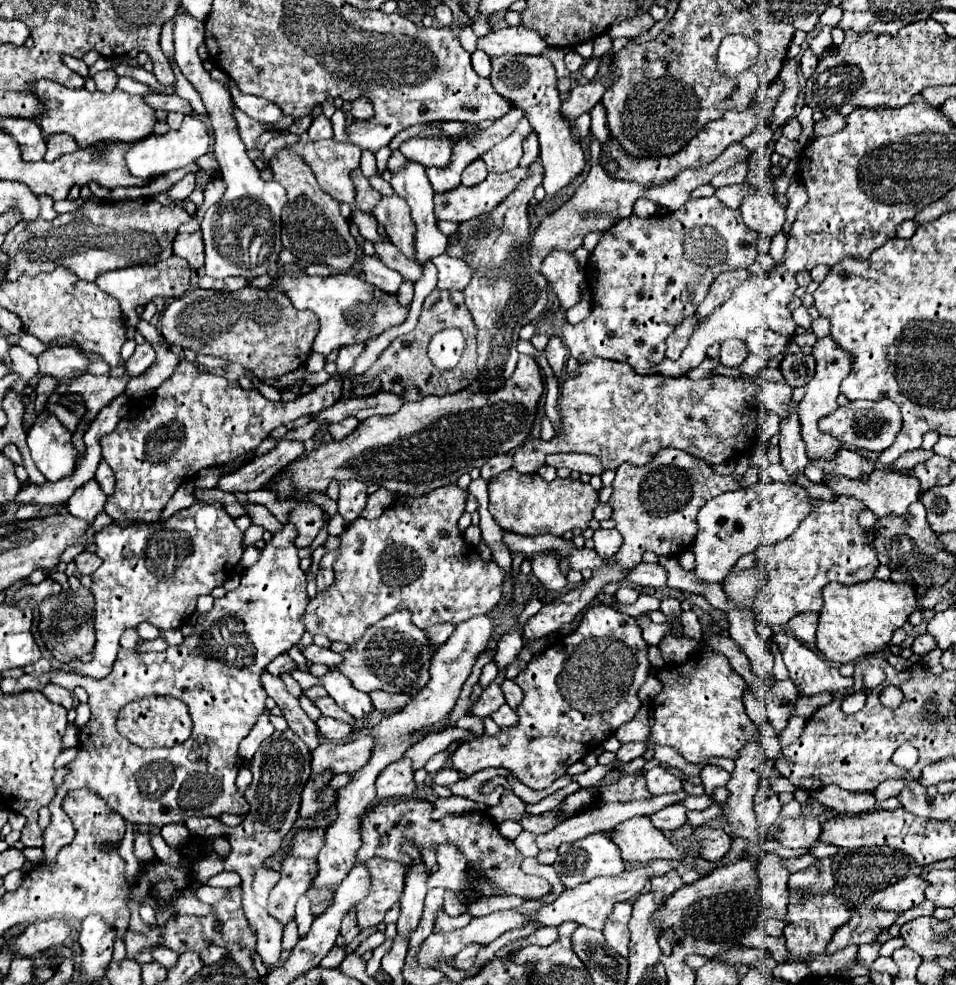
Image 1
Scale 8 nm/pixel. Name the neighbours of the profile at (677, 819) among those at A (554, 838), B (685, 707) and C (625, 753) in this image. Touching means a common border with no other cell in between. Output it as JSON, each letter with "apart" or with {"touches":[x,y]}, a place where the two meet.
{"A":{"touches":[663,808]},"B":"apart","C":"apart"}

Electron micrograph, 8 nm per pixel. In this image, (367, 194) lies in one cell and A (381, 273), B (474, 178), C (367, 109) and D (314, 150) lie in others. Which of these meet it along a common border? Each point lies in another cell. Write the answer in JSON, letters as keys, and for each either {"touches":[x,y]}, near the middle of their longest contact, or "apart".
{"A":"apart","B":"apart","C":"apart","D":{"touches":[353,185]}}

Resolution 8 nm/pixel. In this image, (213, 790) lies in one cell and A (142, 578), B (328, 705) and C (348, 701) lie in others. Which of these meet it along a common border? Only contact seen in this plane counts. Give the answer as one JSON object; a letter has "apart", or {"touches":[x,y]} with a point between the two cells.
{"A":{"touches":[87,675]},"B":"apart","C":"apart"}

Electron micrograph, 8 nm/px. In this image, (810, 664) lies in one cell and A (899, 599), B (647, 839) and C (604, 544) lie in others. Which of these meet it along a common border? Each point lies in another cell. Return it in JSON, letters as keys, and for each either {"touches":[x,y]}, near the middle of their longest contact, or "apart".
{"A":{"touches":[824,656]},"B":"apart","C":"apart"}

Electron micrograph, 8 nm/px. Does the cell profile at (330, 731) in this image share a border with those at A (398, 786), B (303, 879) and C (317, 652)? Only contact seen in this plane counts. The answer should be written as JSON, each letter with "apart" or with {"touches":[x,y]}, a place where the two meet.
{"A":"apart","B":"apart","C":"apart"}

